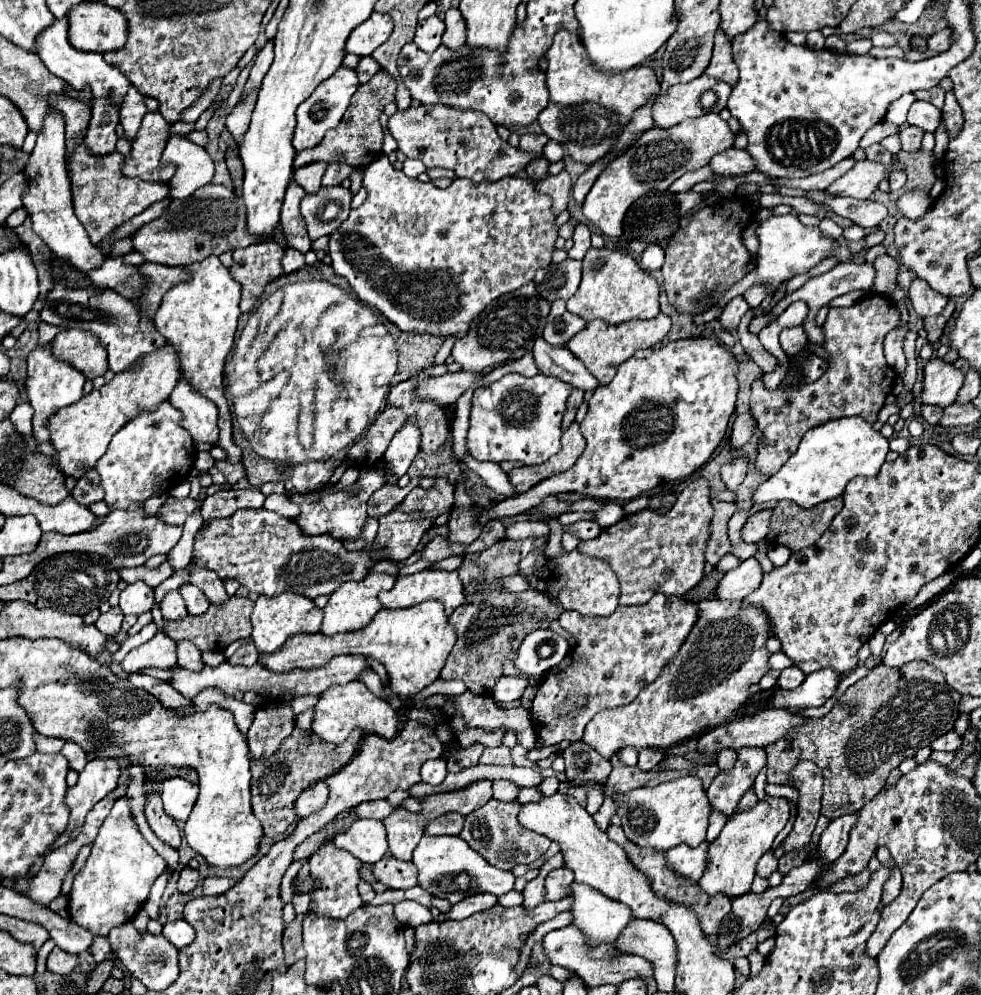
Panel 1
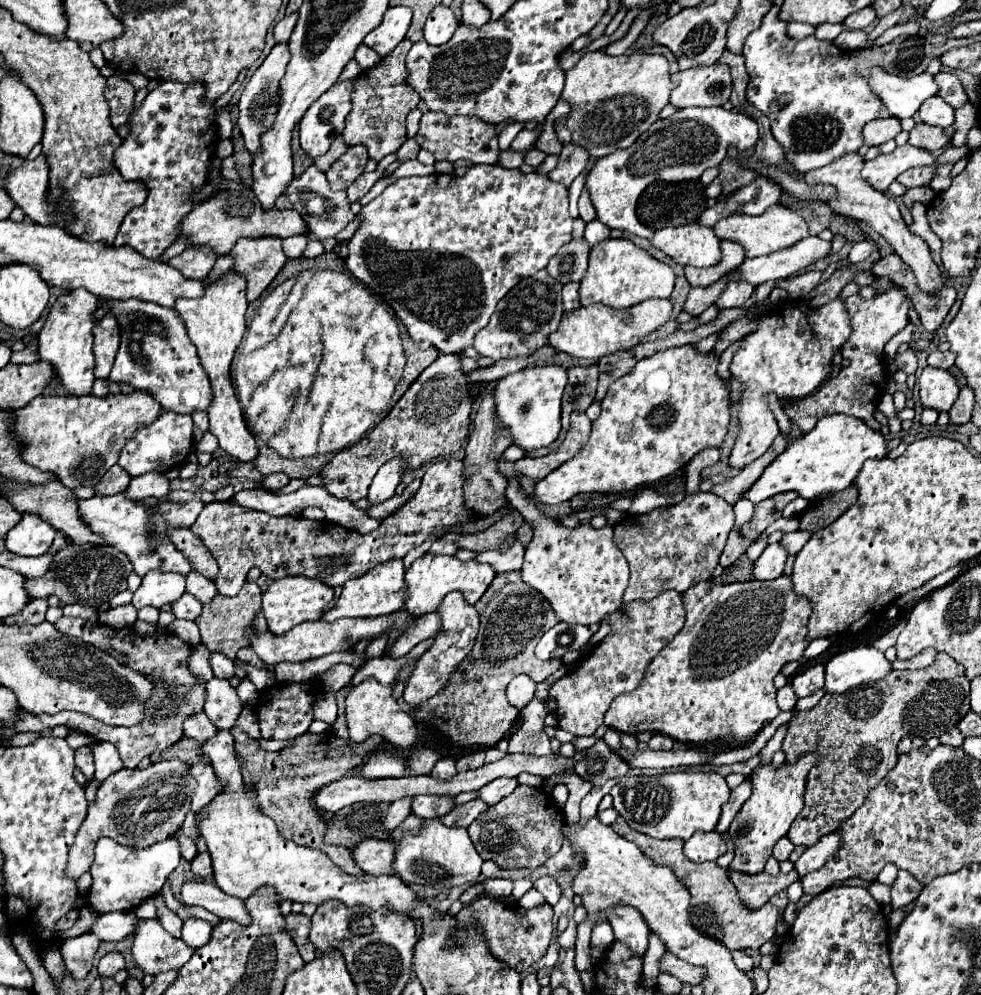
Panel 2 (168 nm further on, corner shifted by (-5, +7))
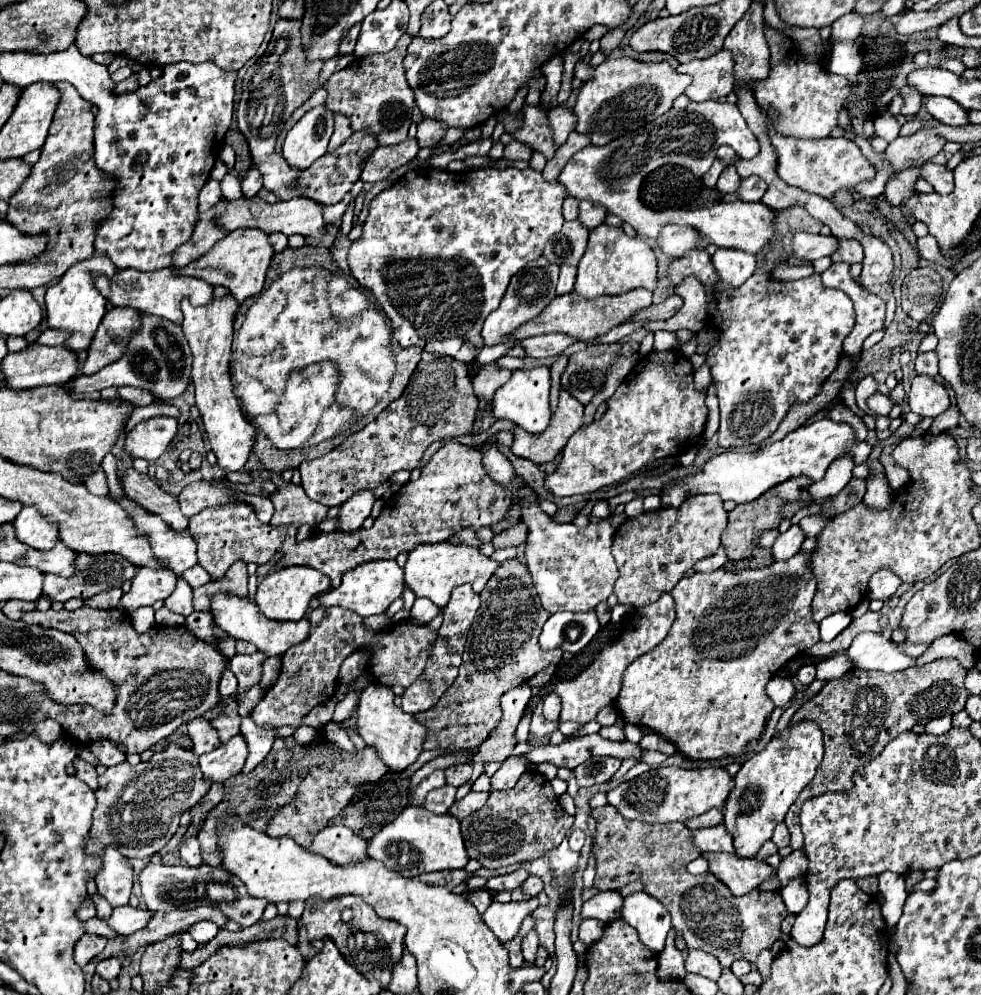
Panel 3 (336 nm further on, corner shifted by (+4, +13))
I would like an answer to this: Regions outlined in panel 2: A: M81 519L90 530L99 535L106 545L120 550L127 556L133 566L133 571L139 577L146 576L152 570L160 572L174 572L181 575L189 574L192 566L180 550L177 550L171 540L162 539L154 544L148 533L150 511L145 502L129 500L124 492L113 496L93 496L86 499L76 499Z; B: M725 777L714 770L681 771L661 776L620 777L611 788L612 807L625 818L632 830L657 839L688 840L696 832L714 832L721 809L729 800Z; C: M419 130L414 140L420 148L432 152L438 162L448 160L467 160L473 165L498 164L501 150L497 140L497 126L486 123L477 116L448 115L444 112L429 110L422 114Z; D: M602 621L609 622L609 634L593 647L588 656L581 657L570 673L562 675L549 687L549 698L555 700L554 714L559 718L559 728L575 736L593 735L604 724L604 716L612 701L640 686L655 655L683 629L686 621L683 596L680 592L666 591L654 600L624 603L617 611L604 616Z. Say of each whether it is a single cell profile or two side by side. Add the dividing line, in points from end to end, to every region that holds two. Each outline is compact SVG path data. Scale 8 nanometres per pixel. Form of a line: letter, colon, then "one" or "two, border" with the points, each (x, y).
A: one
B: one
C: one
D: one

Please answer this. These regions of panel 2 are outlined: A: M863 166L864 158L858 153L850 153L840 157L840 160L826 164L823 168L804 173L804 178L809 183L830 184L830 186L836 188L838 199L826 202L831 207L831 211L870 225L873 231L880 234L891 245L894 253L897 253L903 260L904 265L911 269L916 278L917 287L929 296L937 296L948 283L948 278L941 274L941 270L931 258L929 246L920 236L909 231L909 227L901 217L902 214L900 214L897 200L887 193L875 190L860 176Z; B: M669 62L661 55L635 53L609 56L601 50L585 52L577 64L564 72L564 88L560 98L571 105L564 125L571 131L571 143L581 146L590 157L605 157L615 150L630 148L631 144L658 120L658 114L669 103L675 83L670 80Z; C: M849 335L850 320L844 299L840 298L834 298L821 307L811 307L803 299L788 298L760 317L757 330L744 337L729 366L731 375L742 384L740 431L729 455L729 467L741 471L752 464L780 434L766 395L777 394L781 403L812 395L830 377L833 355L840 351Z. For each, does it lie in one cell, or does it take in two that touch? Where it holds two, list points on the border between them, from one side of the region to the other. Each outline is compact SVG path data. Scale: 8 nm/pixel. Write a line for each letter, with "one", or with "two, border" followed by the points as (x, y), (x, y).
A: one
B: one
C: one

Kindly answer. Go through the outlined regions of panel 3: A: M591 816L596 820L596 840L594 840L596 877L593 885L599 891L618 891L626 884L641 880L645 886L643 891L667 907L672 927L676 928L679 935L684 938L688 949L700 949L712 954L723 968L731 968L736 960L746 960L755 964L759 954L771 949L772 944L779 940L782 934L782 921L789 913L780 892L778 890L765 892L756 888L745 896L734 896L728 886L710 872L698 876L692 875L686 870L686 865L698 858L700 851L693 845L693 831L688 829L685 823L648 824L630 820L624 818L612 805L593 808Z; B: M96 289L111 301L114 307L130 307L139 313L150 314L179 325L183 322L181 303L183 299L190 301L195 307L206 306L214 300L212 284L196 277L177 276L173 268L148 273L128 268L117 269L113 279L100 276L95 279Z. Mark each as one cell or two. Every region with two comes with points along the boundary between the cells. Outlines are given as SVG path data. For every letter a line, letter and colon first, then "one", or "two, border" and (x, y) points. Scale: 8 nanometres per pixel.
A: one
B: one

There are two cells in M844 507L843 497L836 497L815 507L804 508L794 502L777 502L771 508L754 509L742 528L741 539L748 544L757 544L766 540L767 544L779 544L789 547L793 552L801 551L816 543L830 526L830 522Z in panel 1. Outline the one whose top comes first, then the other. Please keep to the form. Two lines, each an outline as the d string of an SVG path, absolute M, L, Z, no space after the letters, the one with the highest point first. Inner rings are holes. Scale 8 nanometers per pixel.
M841 496L810 508L796 506L796 503L787 501L774 503L769 532L765 540L768 545L779 544L789 547L789 550L793 552L801 551L820 539L834 516L842 511L842 507L844 507L844 503Z
M773 508L754 509L742 528L741 539L748 544L757 544L768 536Z

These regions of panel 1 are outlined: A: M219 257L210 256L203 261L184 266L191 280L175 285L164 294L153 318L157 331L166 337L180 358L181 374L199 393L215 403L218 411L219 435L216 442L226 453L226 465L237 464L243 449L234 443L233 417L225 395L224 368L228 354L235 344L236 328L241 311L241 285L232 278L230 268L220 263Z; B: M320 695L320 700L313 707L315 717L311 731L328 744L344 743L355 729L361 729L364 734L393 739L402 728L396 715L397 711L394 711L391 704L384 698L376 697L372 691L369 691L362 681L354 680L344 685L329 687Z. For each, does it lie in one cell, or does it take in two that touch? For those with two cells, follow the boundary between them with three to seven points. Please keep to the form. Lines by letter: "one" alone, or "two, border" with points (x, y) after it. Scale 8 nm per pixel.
A: one
B: one

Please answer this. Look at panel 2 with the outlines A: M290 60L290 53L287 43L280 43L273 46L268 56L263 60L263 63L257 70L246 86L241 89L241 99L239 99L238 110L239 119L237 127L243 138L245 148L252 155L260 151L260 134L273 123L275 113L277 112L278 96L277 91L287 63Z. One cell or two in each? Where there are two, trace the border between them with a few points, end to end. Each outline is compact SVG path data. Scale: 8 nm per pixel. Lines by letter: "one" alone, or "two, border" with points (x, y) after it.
A: one

